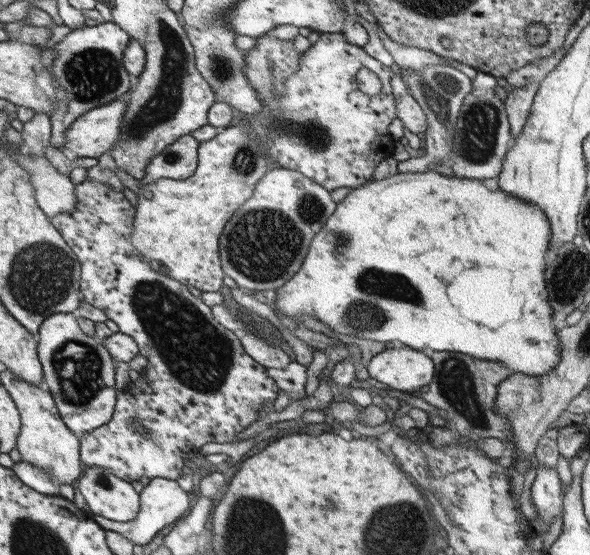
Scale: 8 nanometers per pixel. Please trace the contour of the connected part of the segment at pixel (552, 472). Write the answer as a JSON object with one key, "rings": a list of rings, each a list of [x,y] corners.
{"rings":[[[538,466],[536,478],[531,487],[531,501],[538,517],[531,520],[533,534],[544,534],[552,522],[563,515],[564,487],[556,469]]]}

